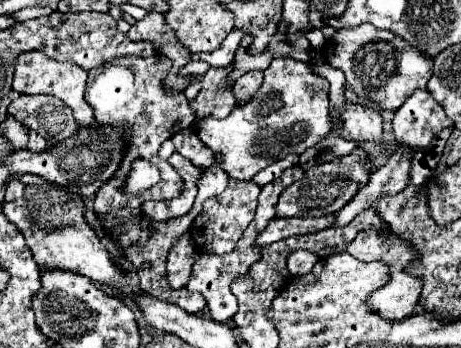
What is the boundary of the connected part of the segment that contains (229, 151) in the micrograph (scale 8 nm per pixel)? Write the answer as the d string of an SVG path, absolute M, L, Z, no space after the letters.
M275 59L265 69L265 79L263 79L261 89L257 91L257 95L249 103L235 107L227 119L205 119L199 127L199 137L207 147L213 149L213 153L221 155L221 159L223 159L221 167L229 177L247 181L257 171L265 169L273 161L283 159L289 153L301 155L305 149L319 143L331 131L327 93L329 93L329 83L323 77L315 75L309 69L309 65L299 63L295 59Z

